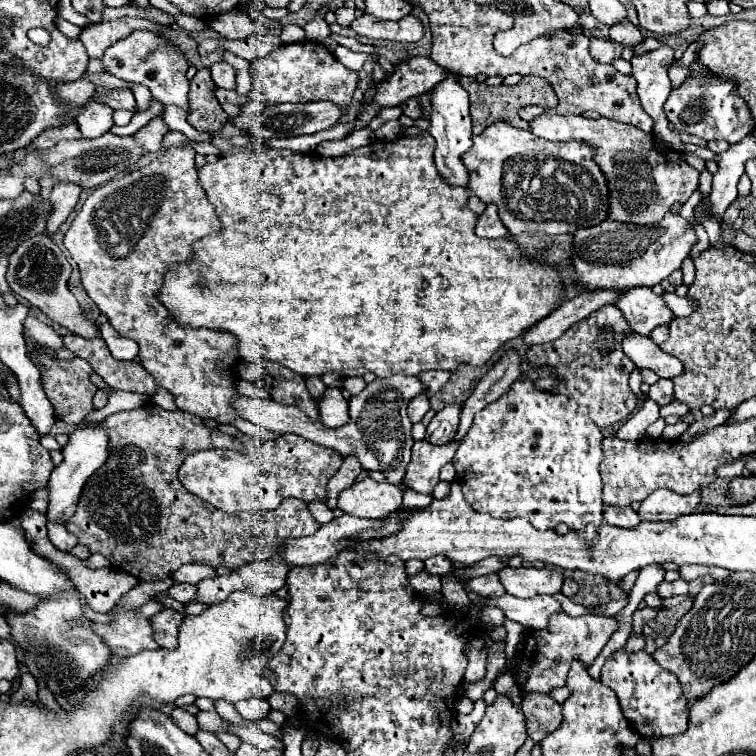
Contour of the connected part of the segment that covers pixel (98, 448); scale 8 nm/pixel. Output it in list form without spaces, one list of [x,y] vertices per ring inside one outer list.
[[[86,428],[86,432],[72,432],[68,446],[62,448],[62,454],[64,454],[64,462],[60,462],[52,470],[48,486],[46,486],[46,490],[48,490],[46,518],[48,518],[48,522],[58,522],[58,524],[66,524],[68,518],[76,512],[78,496],[80,496],[84,482],[88,480],[88,476],[94,474],[94,470],[98,470],[106,462],[106,458],[108,458],[108,436],[100,428]]]

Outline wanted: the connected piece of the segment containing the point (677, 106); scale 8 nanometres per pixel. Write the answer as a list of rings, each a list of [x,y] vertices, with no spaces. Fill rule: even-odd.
[[[708,72],[706,76],[700,74],[694,78],[686,78],[682,86],[670,92],[664,111],[678,130],[696,134],[704,140],[726,140],[730,144],[736,144],[740,138],[744,138],[744,134],[750,134],[754,130],[750,108],[738,96],[736,82],[724,80],[714,72]]]

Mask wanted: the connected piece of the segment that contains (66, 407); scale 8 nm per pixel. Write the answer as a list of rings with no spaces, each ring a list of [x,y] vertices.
[[[46,352],[40,353],[38,357],[34,355],[34,357],[37,358],[36,364],[40,368],[41,385],[44,388],[44,394],[52,402],[56,418],[66,422],[66,424],[80,424],[94,410],[92,398],[94,398],[98,388],[88,380],[94,370],[82,358],[58,360],[56,356],[46,354]]]

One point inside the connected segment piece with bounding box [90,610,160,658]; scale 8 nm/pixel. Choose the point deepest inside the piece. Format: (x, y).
(128, 634)

